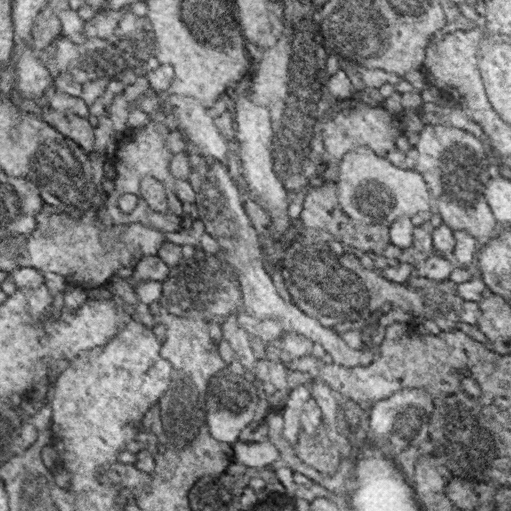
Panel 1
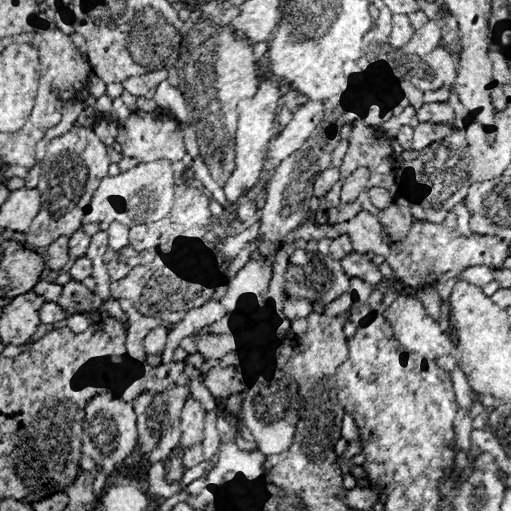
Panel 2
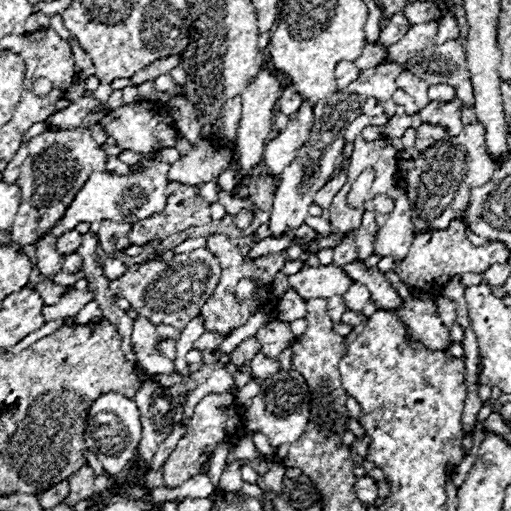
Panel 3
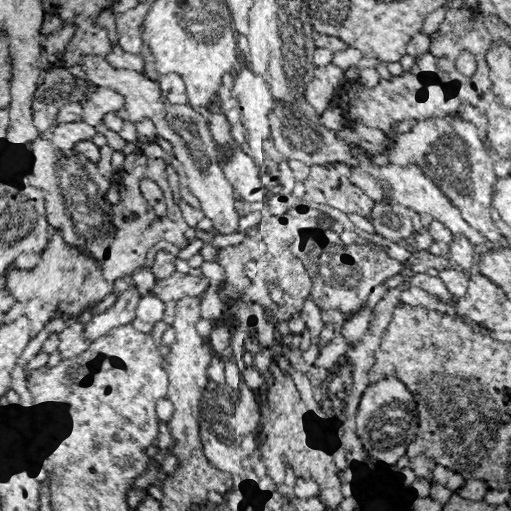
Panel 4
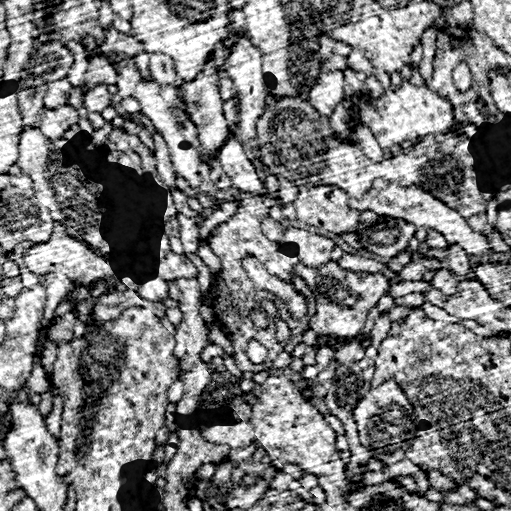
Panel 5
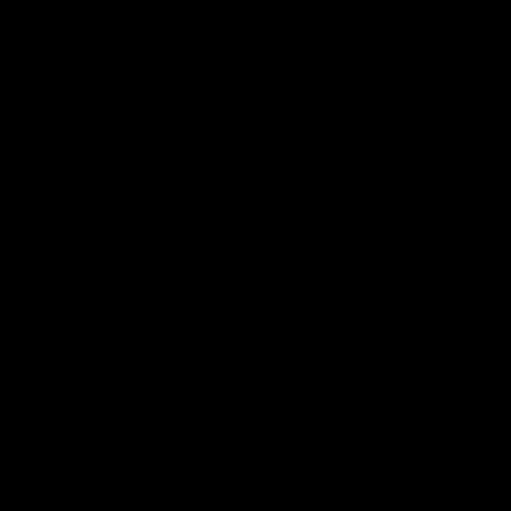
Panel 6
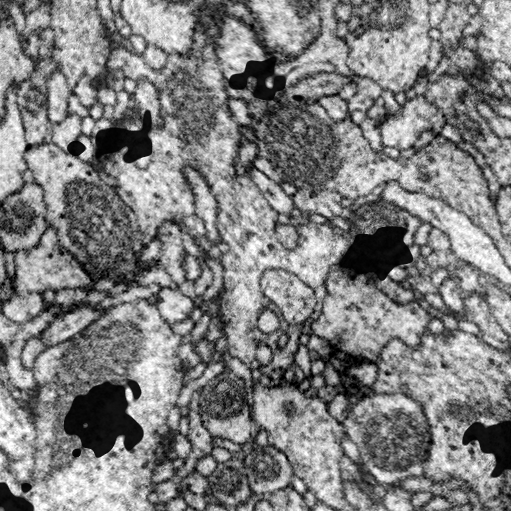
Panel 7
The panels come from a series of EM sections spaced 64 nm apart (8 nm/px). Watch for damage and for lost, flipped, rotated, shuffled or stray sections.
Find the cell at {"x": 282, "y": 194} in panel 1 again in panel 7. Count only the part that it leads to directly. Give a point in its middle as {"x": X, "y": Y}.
{"x": 241, "y": 55}

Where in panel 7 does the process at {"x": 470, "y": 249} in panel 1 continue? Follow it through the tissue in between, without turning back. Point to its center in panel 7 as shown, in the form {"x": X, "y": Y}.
{"x": 469, "y": 281}

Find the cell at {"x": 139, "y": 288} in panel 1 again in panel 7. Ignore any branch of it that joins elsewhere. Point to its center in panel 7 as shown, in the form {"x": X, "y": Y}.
{"x": 173, "y": 306}

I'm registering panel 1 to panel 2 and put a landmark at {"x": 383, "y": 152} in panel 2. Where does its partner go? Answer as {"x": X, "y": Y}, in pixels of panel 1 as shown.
{"x": 125, "y": 156}

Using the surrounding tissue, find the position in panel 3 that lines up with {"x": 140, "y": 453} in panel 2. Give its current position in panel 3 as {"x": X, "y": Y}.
{"x": 145, "y": 448}

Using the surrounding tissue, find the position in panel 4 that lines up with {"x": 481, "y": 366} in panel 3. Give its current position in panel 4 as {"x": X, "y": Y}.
{"x": 18, "y": 382}

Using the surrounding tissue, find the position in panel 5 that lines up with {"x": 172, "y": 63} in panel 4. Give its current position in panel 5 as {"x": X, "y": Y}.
{"x": 159, "y": 45}

